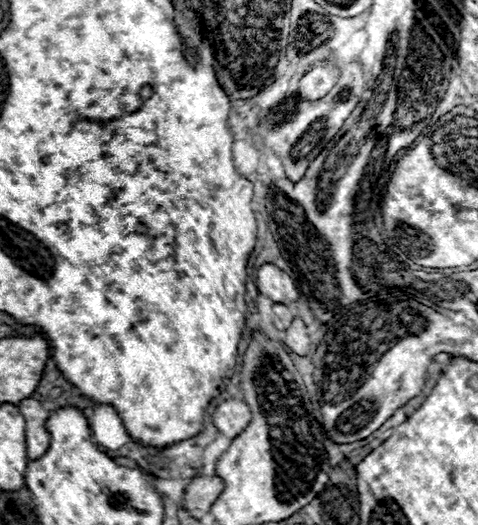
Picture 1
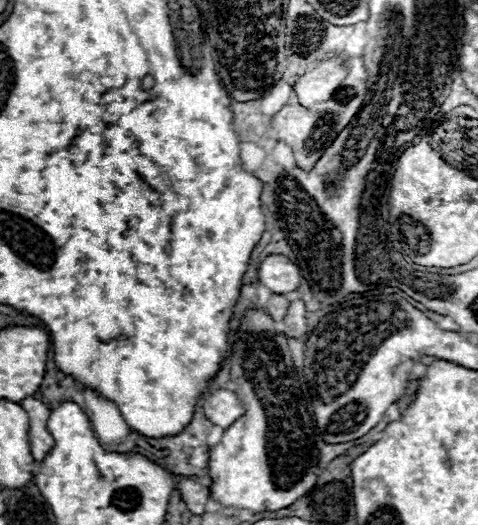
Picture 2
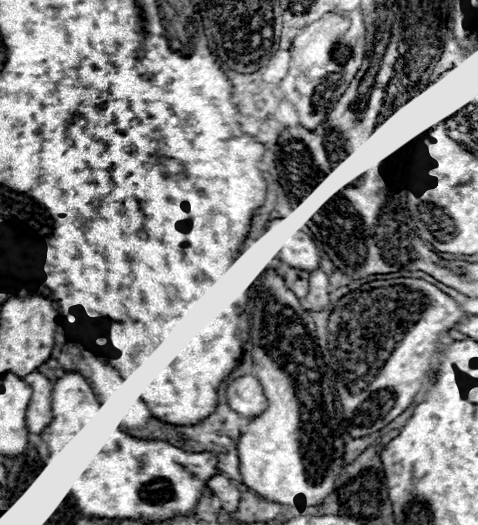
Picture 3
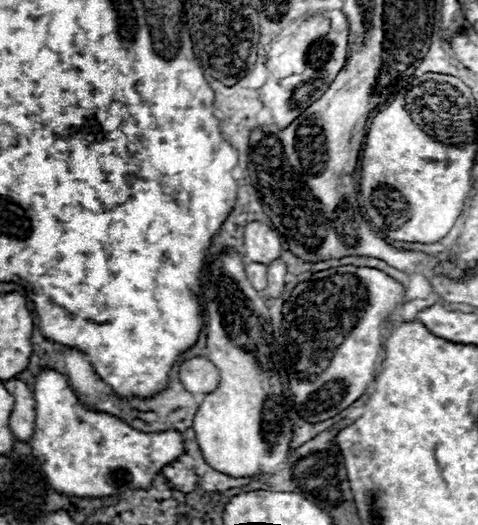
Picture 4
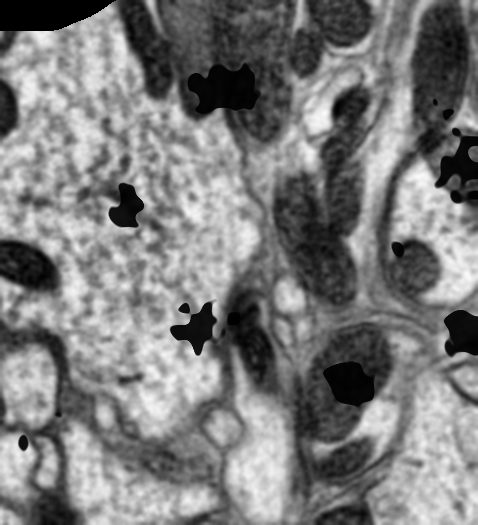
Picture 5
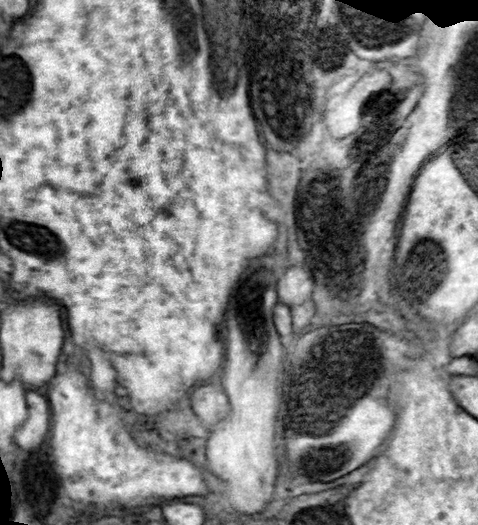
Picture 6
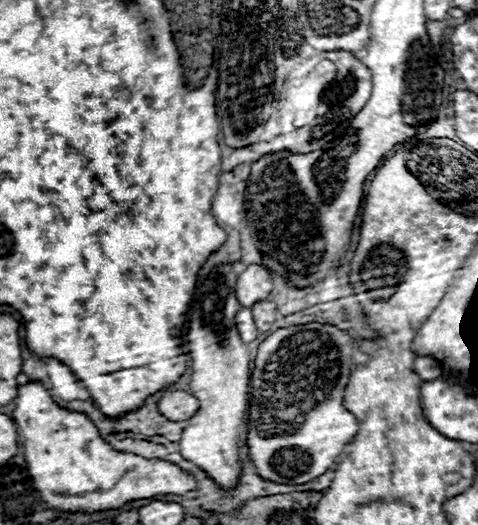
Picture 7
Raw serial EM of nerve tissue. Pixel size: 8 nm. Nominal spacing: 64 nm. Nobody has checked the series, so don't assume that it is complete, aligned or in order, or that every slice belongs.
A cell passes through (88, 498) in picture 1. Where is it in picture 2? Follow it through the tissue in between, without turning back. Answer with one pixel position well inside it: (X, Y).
(123, 496)

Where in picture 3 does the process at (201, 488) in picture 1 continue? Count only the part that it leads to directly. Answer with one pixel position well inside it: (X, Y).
(223, 488)

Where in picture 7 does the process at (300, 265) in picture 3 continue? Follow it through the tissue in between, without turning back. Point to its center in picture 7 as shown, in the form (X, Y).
(253, 285)

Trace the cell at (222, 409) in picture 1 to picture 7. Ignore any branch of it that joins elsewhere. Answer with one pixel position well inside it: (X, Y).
(180, 407)

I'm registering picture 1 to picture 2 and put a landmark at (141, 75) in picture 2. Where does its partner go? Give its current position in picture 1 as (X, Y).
(141, 80)

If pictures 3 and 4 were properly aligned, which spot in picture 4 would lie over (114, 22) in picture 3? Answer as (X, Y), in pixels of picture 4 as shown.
(97, 25)

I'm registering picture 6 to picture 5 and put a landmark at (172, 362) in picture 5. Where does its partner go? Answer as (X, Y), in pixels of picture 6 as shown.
(177, 342)

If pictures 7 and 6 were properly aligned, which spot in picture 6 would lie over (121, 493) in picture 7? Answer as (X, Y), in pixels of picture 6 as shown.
(144, 486)

